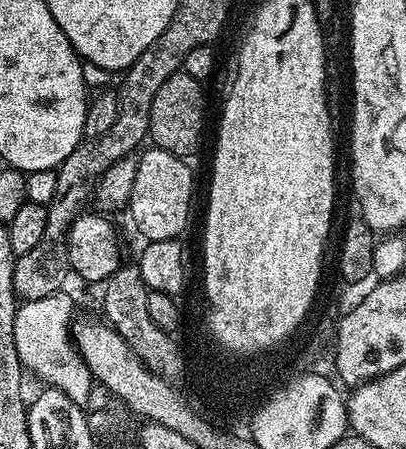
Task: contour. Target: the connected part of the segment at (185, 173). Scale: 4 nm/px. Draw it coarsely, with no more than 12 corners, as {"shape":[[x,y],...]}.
{"shape":[[158,148],[137,158],[129,203],[147,242],[178,239],[195,178]]}

